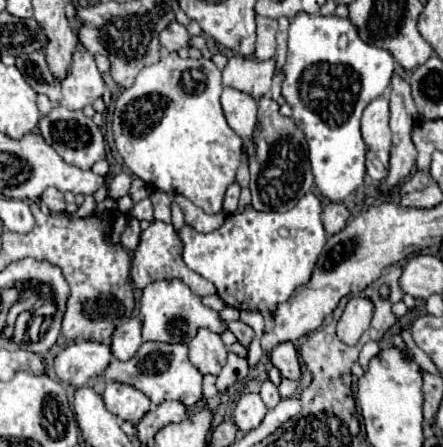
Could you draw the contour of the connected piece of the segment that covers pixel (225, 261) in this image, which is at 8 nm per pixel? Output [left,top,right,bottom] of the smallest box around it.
[178,193,326,313]

